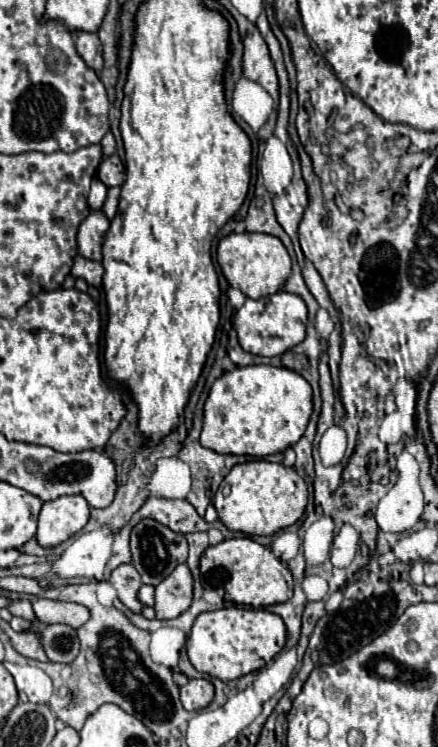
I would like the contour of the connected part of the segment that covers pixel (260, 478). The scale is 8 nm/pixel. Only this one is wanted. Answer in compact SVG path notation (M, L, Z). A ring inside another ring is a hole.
M265 459L239 463L229 471L225 483L231 487L229 495L223 495L219 489L215 493L213 505L219 513L219 519L231 531L241 531L247 535L273 535L299 521L305 513L307 485L293 467L285 467L283 463L271 463Z

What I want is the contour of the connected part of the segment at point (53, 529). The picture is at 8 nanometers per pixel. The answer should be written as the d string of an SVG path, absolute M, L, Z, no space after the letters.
M65 495L43 505L37 527L37 543L41 547L55 547L75 533L79 533L89 521L89 505L81 495Z

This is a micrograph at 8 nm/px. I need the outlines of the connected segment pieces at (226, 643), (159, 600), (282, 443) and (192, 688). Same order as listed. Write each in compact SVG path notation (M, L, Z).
M223 607L195 619L187 635L187 655L197 671L221 681L231 681L265 667L283 649L285 639L287 629L279 615L265 609Z
M179 565L165 581L155 587L157 619L175 619L193 599L193 575L187 565Z
M271 365L235 367L211 387L205 401L201 445L231 455L275 455L301 439L311 411L311 385L299 373Z
M189 679L189 683L181 687L181 703L187 711L205 709L211 701L213 701L213 683L209 679Z

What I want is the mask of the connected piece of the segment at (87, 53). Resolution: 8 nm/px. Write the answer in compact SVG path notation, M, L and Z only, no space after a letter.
M77 31L77 33L73 33L73 39L75 39L77 53L87 63L87 67L93 69L95 73L99 73L103 69L103 53L101 53L101 43L99 43L97 33Z

